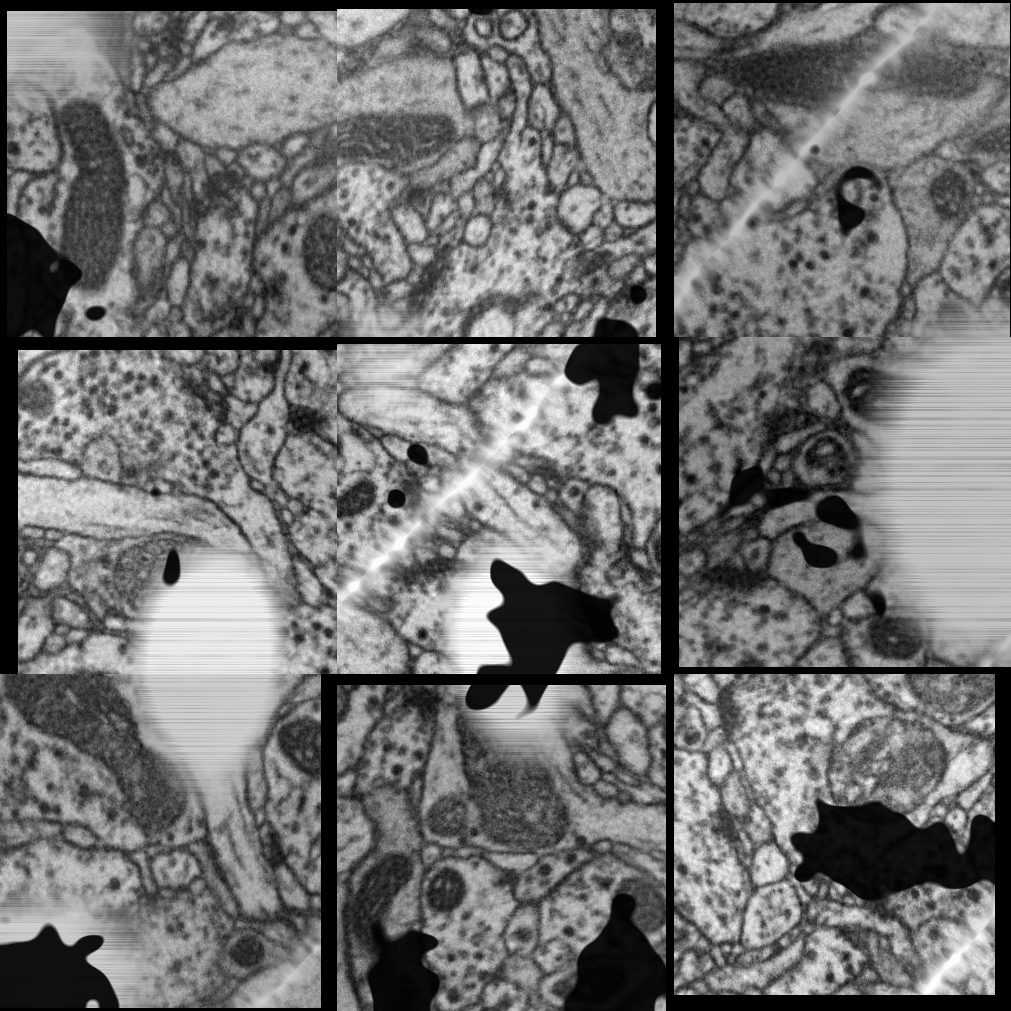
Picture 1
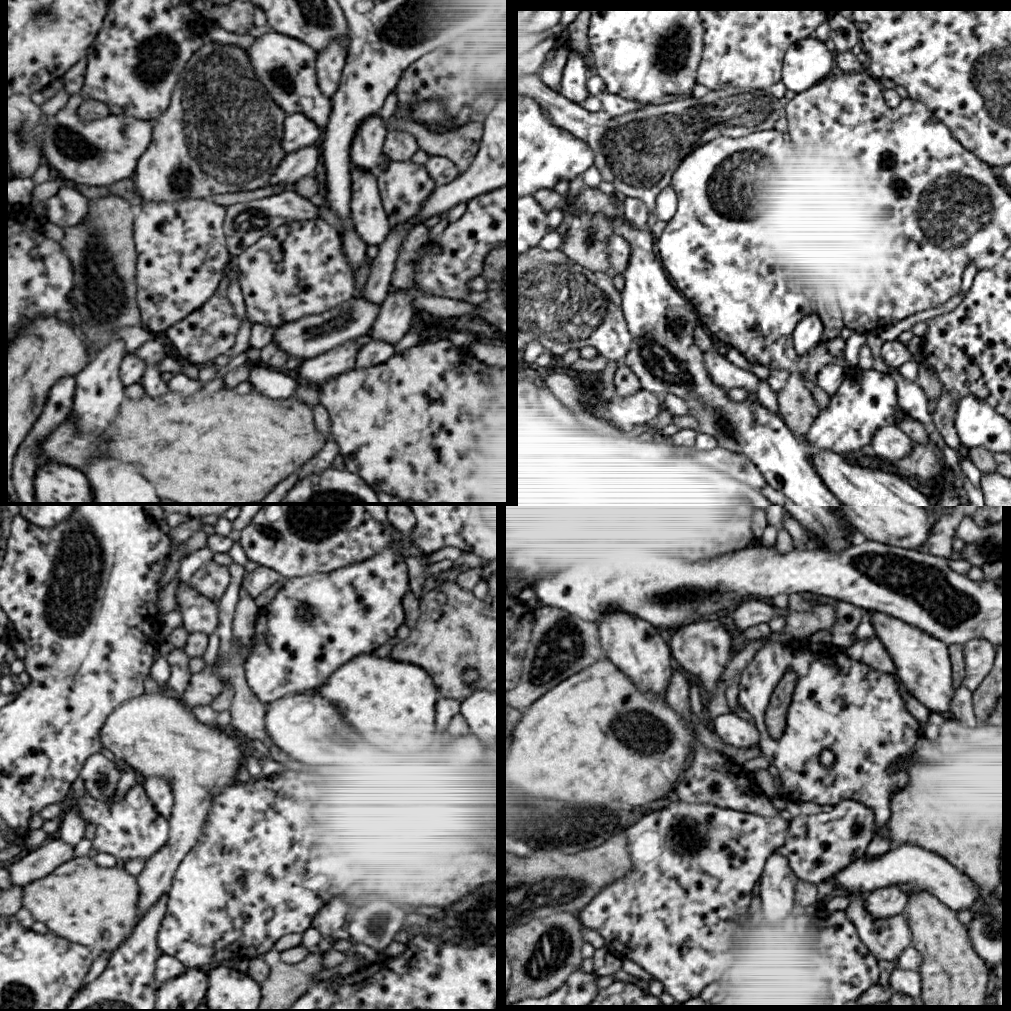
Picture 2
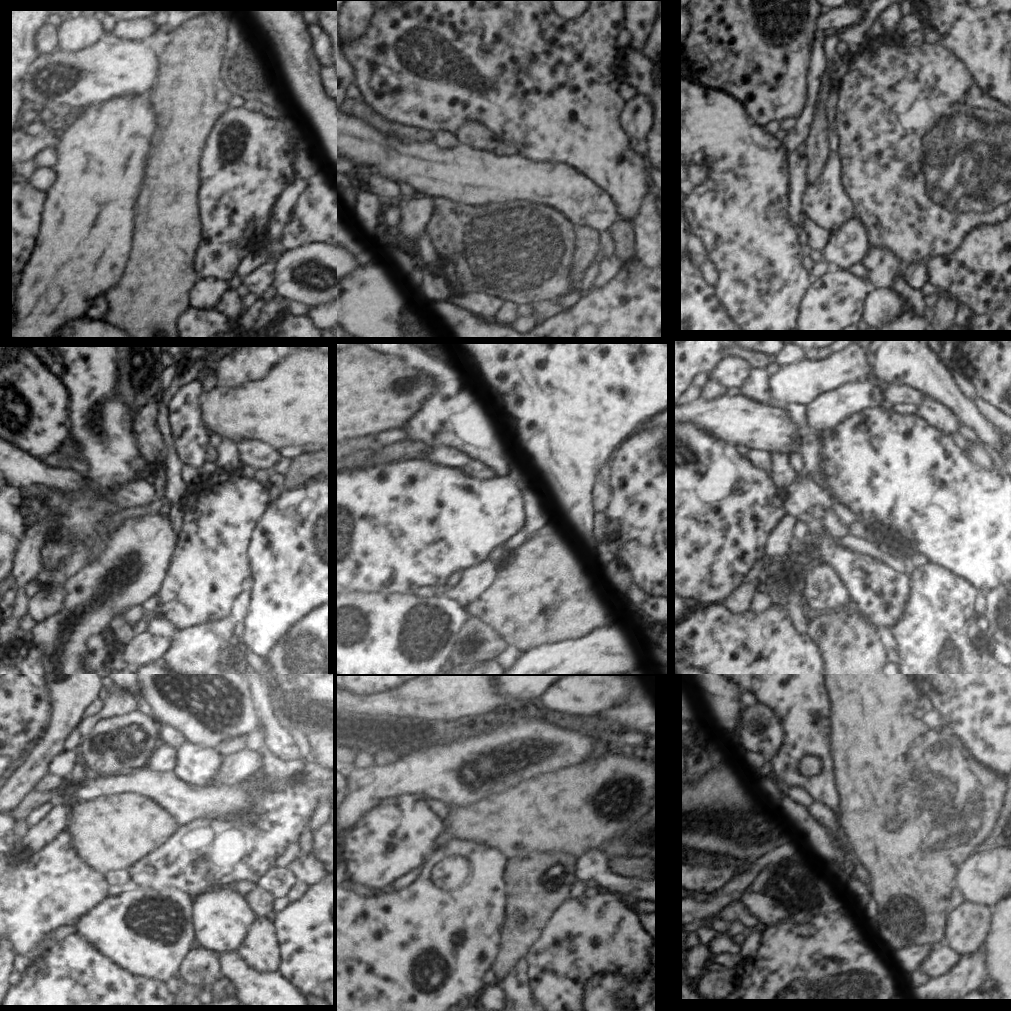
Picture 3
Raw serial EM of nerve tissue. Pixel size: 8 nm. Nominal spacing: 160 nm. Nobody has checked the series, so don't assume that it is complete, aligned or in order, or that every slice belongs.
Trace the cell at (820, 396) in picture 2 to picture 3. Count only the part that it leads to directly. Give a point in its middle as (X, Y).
(834, 301)

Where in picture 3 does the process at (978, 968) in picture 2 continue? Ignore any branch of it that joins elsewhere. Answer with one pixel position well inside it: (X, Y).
(915, 806)

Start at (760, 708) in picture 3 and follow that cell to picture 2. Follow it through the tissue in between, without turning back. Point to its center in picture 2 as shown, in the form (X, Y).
(733, 730)

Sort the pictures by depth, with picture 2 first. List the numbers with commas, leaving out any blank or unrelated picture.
2, 1, 3

